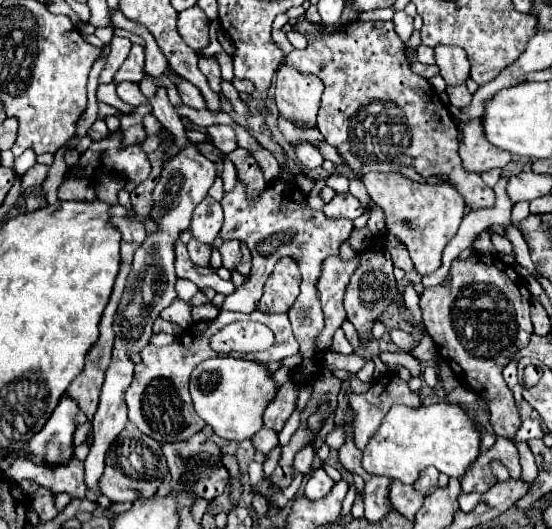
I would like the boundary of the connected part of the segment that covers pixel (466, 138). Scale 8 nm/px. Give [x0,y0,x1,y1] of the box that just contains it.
[460,118,512,174]

